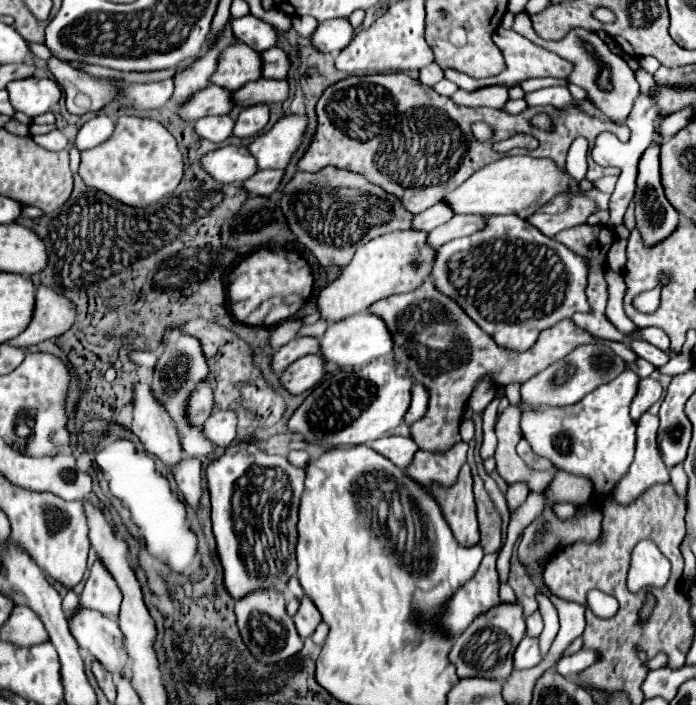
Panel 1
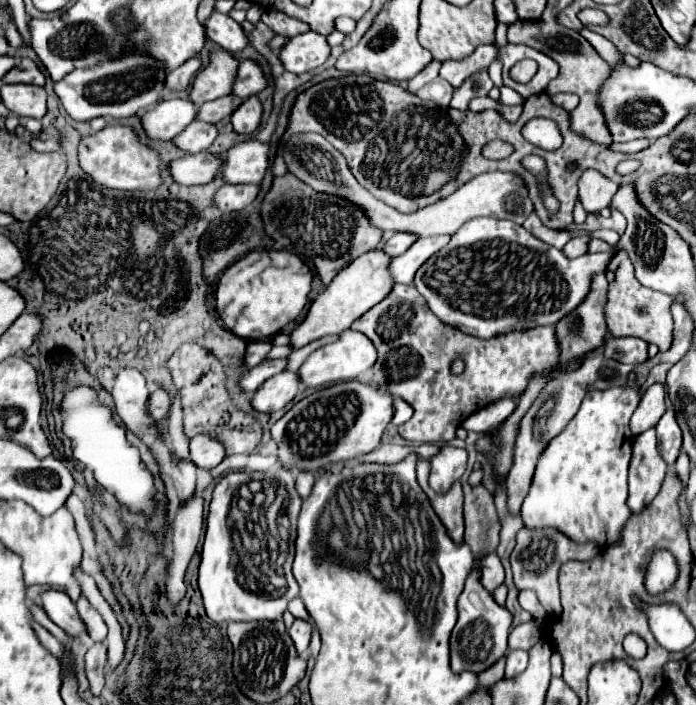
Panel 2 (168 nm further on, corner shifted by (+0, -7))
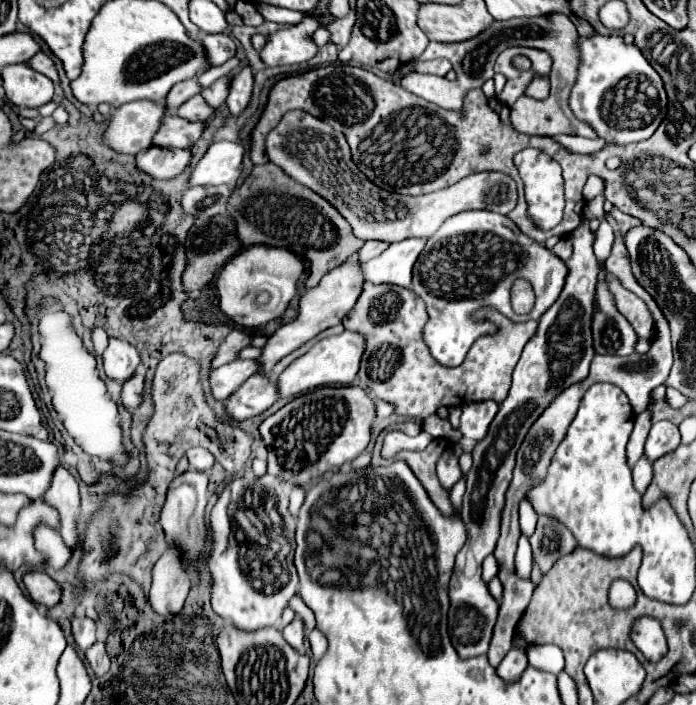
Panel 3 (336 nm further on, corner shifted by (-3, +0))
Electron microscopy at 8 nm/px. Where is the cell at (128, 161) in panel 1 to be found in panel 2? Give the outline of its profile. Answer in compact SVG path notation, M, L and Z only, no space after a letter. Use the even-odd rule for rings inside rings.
M108 125L98 133L86 135L80 141L80 151L78 151L80 167L100 185L112 187L112 189L124 189L124 191L134 191L134 189L156 189L160 181L160 165L156 153L142 145L134 131L124 125Z

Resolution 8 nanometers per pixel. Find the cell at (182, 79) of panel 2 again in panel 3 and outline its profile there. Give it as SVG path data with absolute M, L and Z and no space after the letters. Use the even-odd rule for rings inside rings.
M205 34L201 40L209 66L221 66L235 56L235 44L227 34Z

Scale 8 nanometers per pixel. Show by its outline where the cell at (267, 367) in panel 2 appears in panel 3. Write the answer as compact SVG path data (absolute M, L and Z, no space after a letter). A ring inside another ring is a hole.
M235 360L231 364L215 368L209 378L213 396L225 400L227 396L231 396L231 392L235 392L235 388L239 388L239 384L243 384L243 380L247 380L247 376L253 376L259 370L259 360Z

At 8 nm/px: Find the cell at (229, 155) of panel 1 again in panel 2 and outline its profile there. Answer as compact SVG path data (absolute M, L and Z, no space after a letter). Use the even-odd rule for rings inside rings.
M210 151L184 155L170 163L170 173L180 185L204 185L220 171L222 159Z

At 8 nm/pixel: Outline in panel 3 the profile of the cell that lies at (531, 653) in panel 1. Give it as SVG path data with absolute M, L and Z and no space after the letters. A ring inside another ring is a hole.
M511 648L509 654L503 658L503 662L497 666L497 674L507 680L513 682L521 676L521 672L527 666L527 652L521 648Z

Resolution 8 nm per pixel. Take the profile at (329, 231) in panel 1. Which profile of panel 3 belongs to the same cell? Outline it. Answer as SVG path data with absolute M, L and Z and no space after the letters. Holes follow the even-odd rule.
M271 162L255 166L243 186L235 188L227 206L229 214L237 220L237 236L245 246L279 246L309 262L307 288L317 286L323 274L343 264L363 246L363 242L351 234L351 226L343 220L343 216L339 216L337 208L333 208L317 192L311 192L307 186L291 180L291 176Z

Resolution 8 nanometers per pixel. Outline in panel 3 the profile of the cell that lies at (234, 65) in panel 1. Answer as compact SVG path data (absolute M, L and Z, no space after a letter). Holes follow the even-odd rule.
M191 78L191 80L185 80L185 82L175 84L171 88L171 92L167 94L167 110L173 114L183 102L187 102L191 96L201 94L201 92L203 92L203 88L197 82L197 78Z

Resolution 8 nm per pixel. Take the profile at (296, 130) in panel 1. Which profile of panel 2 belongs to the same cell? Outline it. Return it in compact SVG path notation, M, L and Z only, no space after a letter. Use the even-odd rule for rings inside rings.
M244 141L228 149L220 177L224 183L258 185L268 169L268 143Z

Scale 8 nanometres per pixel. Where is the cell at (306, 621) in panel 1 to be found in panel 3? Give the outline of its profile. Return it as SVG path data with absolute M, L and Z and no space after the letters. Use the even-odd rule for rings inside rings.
M295 616L293 622L283 628L283 636L285 636L285 640L295 650L301 650L303 648L303 642L305 642L305 624L303 624L303 620L299 620L299 616Z

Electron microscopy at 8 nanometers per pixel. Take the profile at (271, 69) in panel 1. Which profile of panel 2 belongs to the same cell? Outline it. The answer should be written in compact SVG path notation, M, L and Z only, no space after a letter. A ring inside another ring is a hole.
M246 59L238 65L238 73L236 73L236 79L232 83L230 95L244 99L248 95L256 95L264 87L266 87L266 77L264 77L262 69L254 61Z

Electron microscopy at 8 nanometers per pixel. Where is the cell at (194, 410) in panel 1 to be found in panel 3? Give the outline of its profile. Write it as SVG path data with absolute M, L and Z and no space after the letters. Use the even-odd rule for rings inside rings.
M139 368L139 372L123 384L121 400L129 410L135 410L143 402L143 392L145 392L145 368Z

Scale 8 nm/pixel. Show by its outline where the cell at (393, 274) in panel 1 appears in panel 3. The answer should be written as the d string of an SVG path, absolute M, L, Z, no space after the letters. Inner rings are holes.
M349 260L349 262L343 262L341 266L333 268L331 272L327 272L321 282L307 290L307 294L301 298L299 302L299 316L289 322L289 324L283 324L265 344L263 348L263 356L261 356L261 364L263 364L263 372L271 372L273 366L287 354L291 354L293 350L297 350L299 346L303 346L305 342L309 342L311 338L315 338L319 332L323 332L325 328L331 328L335 324L339 324L347 312L355 306L357 298L361 296L363 292L363 272L361 272L361 262L357 260Z

